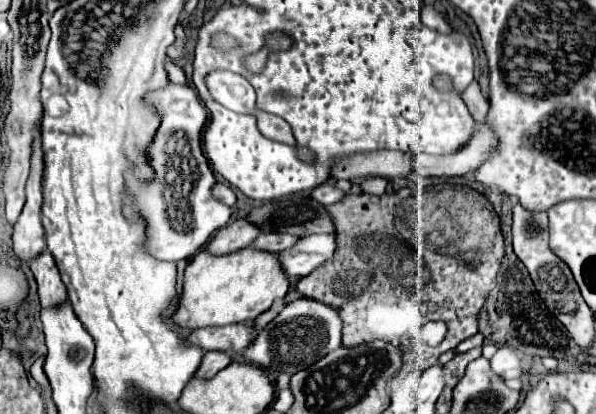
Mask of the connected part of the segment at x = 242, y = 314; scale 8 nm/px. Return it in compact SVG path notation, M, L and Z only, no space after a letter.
M247 246L225 256L213 256L211 252L199 250L185 270L183 296L173 320L183 328L227 326L255 320L269 310L277 298L285 298L287 290L289 278L279 256L273 252Z

